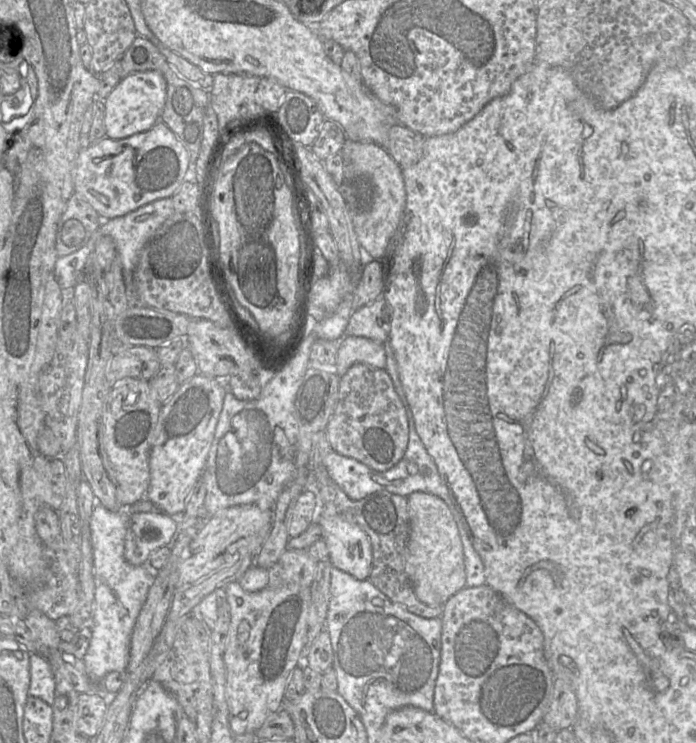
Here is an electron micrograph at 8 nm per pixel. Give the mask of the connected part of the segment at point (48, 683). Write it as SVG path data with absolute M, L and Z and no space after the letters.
M30 654L29 696L38 697L50 706L54 703L55 678L50 664L40 655Z

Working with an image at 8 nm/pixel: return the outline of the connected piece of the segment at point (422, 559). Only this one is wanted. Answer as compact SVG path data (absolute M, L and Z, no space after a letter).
M416 491L407 496L410 517L410 532L405 554L405 573L408 576L415 595L429 606L444 605L456 592L466 587L464 536L469 535L463 516L457 519L440 497Z

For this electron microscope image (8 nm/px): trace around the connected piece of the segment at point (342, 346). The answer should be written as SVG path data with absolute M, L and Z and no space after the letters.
M344 335L339 341L336 374L339 377L343 376L355 363L365 363L385 369L386 353L383 343L366 337Z

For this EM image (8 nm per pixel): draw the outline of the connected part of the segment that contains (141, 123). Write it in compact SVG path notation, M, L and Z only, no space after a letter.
M159 71L133 72L121 79L104 100L106 137L123 139L150 130L160 121L166 95L167 83Z

